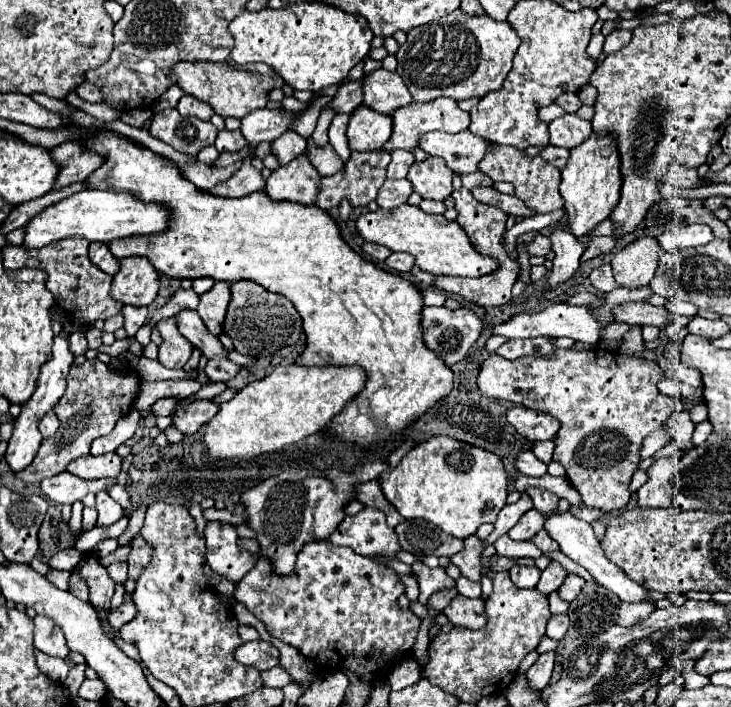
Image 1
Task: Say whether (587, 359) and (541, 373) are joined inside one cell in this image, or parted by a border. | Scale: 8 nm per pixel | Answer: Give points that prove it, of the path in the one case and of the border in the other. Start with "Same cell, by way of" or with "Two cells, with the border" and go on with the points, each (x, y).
Same cell, by way of (563, 359), (545, 373)

